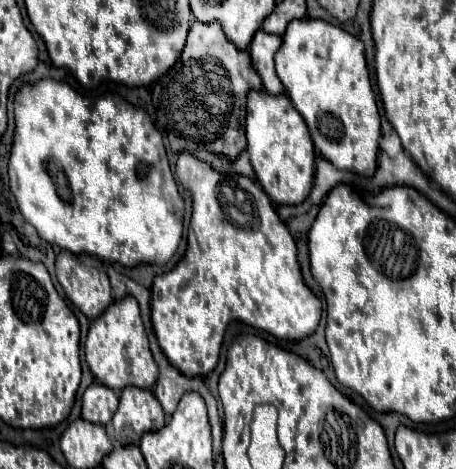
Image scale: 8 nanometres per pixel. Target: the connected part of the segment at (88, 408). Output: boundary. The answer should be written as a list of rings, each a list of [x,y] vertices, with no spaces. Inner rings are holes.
[[[93,383],[87,387],[83,395],[83,419],[99,425],[107,425],[117,411],[119,399],[117,393],[101,383]]]

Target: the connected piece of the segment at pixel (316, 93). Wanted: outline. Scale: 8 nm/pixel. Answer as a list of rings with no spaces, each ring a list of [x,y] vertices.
[[[299,19],[287,27],[281,51],[275,55],[275,65],[295,109],[305,117],[317,151],[337,169],[373,177],[377,169],[381,121],[365,65],[363,43],[331,23]]]

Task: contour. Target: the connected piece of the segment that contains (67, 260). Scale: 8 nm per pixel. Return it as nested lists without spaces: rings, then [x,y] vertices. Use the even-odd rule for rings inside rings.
[[[61,251],[55,259],[55,275],[67,295],[67,299],[87,317],[87,319],[97,319],[113,301],[113,295],[111,295],[111,285],[109,285],[109,277],[105,273],[105,267],[99,259],[95,257],[75,257],[73,253],[67,253],[67,251]]]

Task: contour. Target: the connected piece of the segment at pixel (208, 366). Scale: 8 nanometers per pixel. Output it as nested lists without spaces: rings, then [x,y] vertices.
[[[191,153],[179,155],[177,177],[193,195],[189,249],[173,271],[155,277],[151,289],[151,321],[157,341],[171,365],[187,373],[187,377],[207,377],[217,367],[223,335],[231,321],[267,331],[277,339],[299,341],[309,337],[319,325],[321,301],[305,285],[297,261],[297,245],[265,191],[245,175],[237,175],[235,191],[231,175],[213,171],[209,165],[191,157]]]

